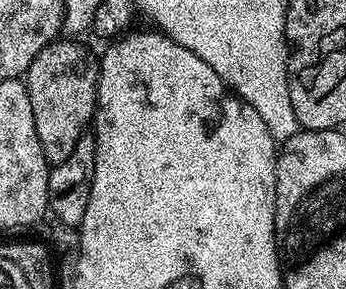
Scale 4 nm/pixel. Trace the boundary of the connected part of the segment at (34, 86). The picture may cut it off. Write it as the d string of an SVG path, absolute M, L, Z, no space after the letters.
M58 38L48 44L31 62L26 70L23 83L31 98L31 114L35 114L35 134L39 134L39 146L45 155L45 161L50 164L62 164L71 158L71 150L86 135L93 114L97 110L97 69L98 65L89 57L89 52L83 45L77 44L73 38Z

